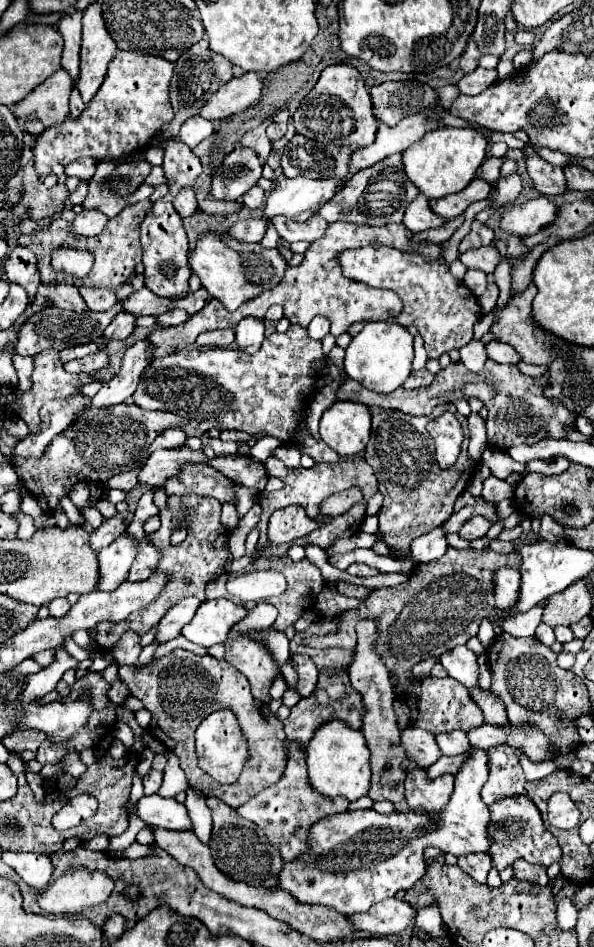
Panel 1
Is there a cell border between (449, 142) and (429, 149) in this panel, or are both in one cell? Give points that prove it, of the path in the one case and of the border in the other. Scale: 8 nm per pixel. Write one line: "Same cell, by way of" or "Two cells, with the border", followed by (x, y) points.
Same cell, by way of (442, 151)

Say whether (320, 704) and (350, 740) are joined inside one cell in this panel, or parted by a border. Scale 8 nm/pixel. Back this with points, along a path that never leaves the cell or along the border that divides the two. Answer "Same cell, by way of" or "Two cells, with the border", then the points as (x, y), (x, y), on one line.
Two cells, with the border (305, 750), (312, 740), (313, 734), (322, 725), (330, 721), (344, 721), (348, 727), (360, 730)

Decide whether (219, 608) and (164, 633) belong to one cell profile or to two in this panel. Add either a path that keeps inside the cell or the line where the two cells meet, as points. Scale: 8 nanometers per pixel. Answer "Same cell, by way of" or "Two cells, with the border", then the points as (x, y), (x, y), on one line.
Two cells, with the border (181, 635), (182, 629), (194, 618), (194, 615), (196, 614), (196, 611), (198, 610), (200, 603)

